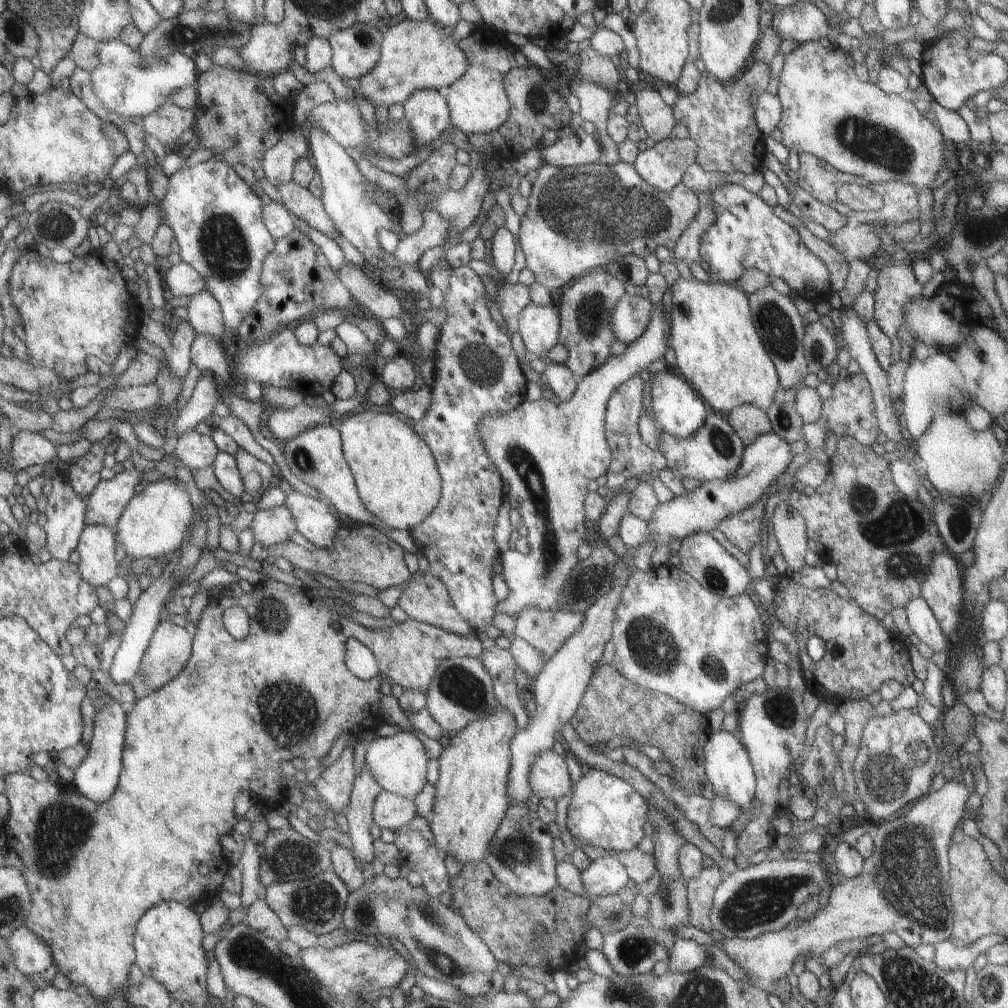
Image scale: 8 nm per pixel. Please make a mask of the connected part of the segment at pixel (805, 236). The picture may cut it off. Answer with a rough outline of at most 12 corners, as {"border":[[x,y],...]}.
{"border":[[806,226],[796,230],[806,249],[826,266],[829,291],[839,292],[849,261]]}

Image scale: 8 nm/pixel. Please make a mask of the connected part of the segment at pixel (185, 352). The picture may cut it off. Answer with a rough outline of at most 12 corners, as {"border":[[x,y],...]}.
{"border":[[177,319],[168,349],[171,370],[183,381],[198,332]]}

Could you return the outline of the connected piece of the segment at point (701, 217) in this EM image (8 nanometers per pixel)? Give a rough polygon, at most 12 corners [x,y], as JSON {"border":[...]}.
{"border":[[702,206],[685,228],[672,257],[689,266],[699,262],[702,236],[711,226],[714,210]]}

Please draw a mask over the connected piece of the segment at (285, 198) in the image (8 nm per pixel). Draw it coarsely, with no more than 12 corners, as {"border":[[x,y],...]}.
{"border":[[296,180],[278,188],[282,203],[332,238],[342,236],[324,202]]}

